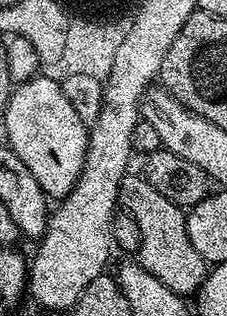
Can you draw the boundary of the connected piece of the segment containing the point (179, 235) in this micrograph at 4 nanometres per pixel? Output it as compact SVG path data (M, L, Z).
M128 174L123 179L121 189L121 208L128 216L132 216L141 230L141 246L138 255L144 261L155 260L155 264L148 263L146 268L153 278L159 278L177 295L187 298L198 293L207 278L209 265L206 260L193 250L193 242L189 242L187 229L187 213L169 198L165 198L156 187L151 186L146 175Z

